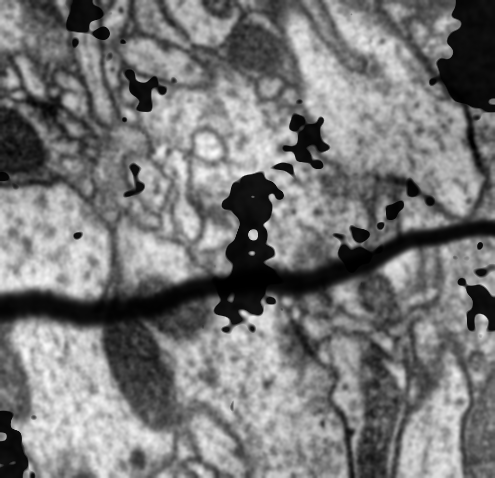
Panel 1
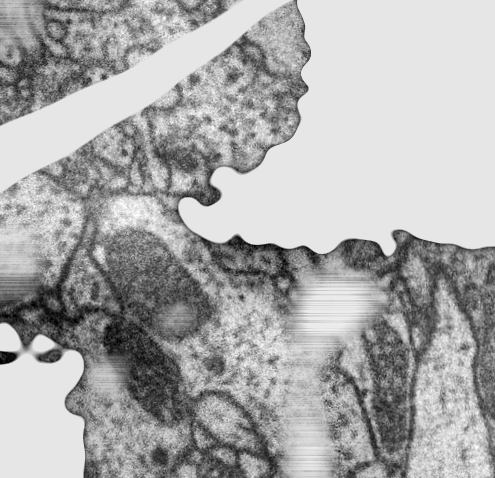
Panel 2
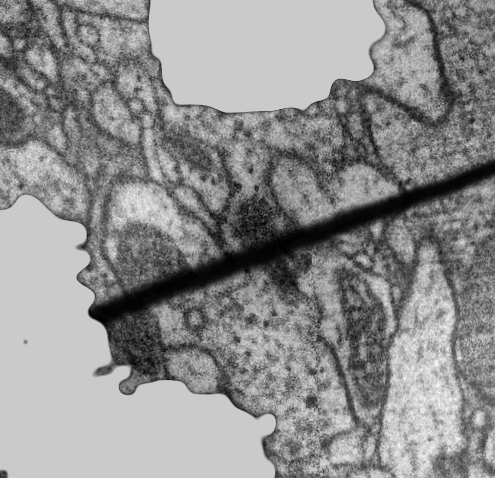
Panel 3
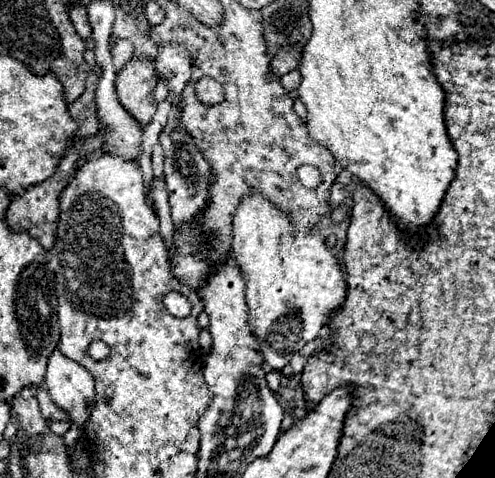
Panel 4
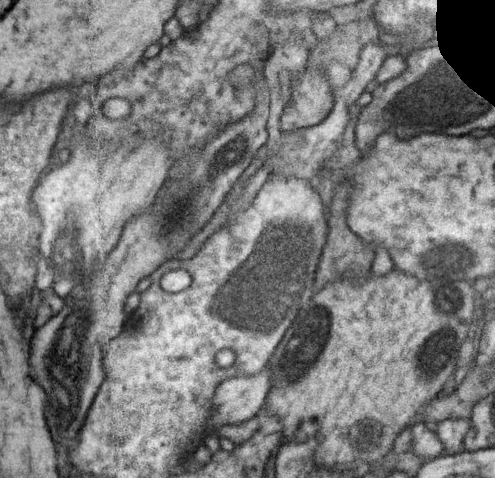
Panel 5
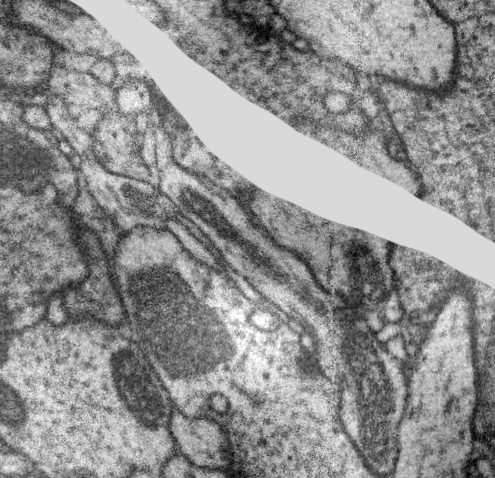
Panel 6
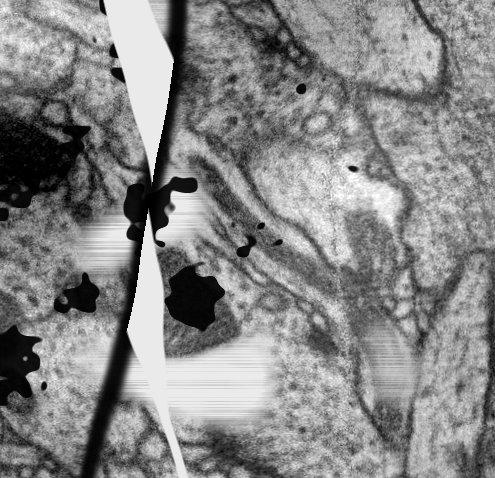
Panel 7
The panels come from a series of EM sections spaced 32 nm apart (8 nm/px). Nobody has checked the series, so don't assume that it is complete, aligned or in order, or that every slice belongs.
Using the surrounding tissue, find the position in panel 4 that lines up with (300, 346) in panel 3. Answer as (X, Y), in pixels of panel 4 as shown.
(175, 421)

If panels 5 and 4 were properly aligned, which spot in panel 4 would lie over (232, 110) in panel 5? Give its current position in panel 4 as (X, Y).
(203, 126)

